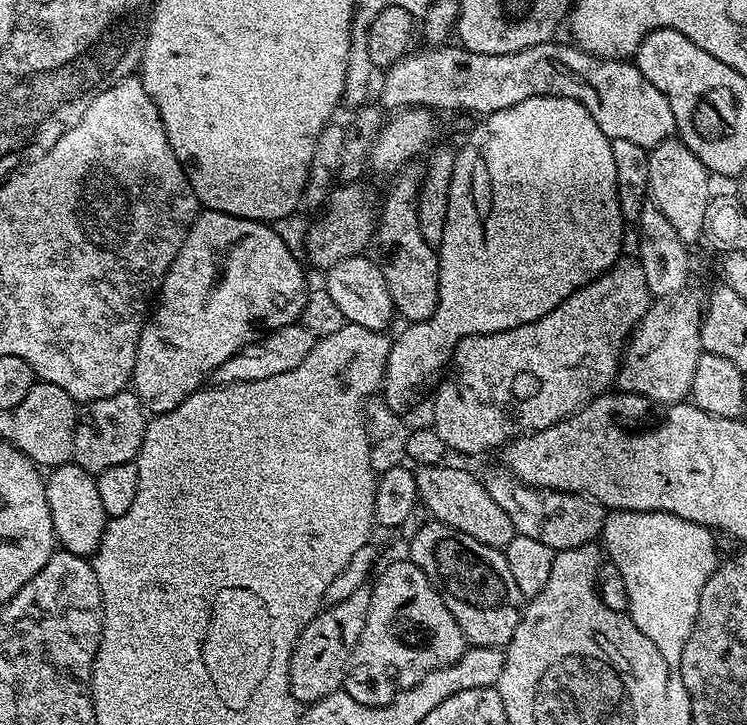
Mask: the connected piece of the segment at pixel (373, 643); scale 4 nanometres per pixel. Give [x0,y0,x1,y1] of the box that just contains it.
[343,559,466,708]

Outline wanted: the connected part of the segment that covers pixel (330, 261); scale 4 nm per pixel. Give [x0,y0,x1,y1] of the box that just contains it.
[304,182,378,270]

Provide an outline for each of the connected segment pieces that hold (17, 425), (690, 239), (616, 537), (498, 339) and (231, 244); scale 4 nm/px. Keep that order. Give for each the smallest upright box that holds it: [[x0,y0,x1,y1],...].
[[10,382,77,470],[648,138,710,246],[603,510,718,666],[430,258,650,456],[130,210,309,413]]

